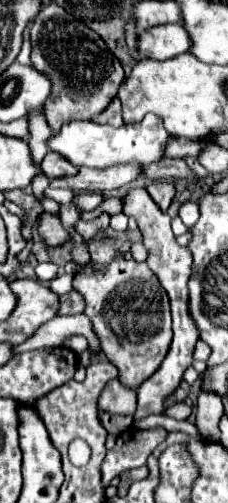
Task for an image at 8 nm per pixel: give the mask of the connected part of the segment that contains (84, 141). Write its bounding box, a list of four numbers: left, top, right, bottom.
[48,114,172,168]

